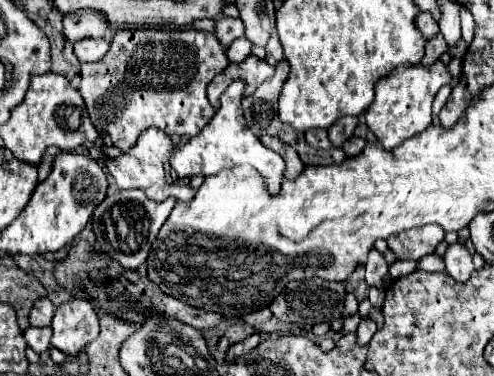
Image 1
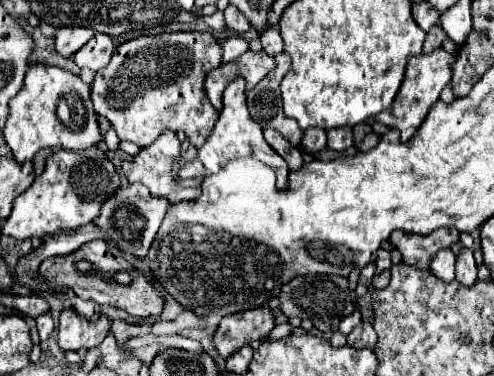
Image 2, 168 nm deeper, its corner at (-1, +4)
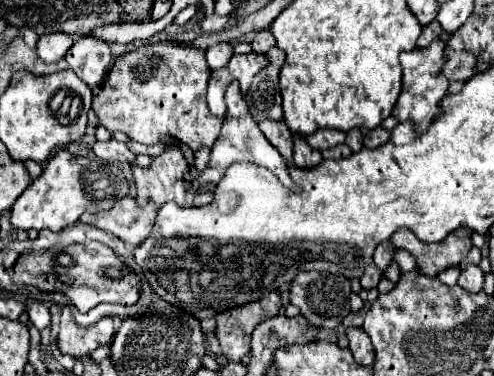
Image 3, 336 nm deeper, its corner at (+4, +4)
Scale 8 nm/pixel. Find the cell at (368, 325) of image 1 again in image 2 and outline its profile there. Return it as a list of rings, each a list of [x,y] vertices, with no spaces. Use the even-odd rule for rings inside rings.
[[[361,322],[353,328],[353,332],[347,336],[347,344],[353,348],[369,348],[373,350],[377,342],[377,334],[369,322]]]

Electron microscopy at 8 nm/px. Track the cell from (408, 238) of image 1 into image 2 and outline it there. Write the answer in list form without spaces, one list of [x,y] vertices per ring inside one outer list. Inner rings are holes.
[[[437,228],[429,236],[417,236],[409,234],[405,230],[395,230],[389,238],[389,242],[403,254],[403,262],[419,268],[419,270],[429,270],[431,260],[435,254],[443,248],[451,248],[455,242],[459,242],[459,230],[453,228]]]

